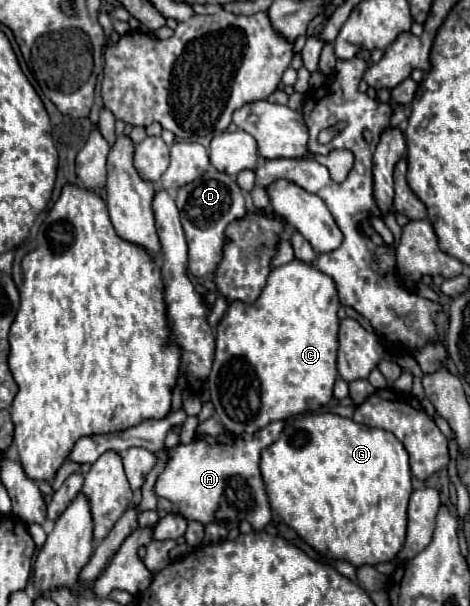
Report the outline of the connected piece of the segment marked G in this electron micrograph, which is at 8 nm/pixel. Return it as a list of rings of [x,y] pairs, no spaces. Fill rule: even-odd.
[[[332,413],[290,417],[278,441],[262,451],[260,471],[272,511],[324,557],[362,567],[392,561],[402,549],[412,473],[404,445],[390,431],[358,425]]]

